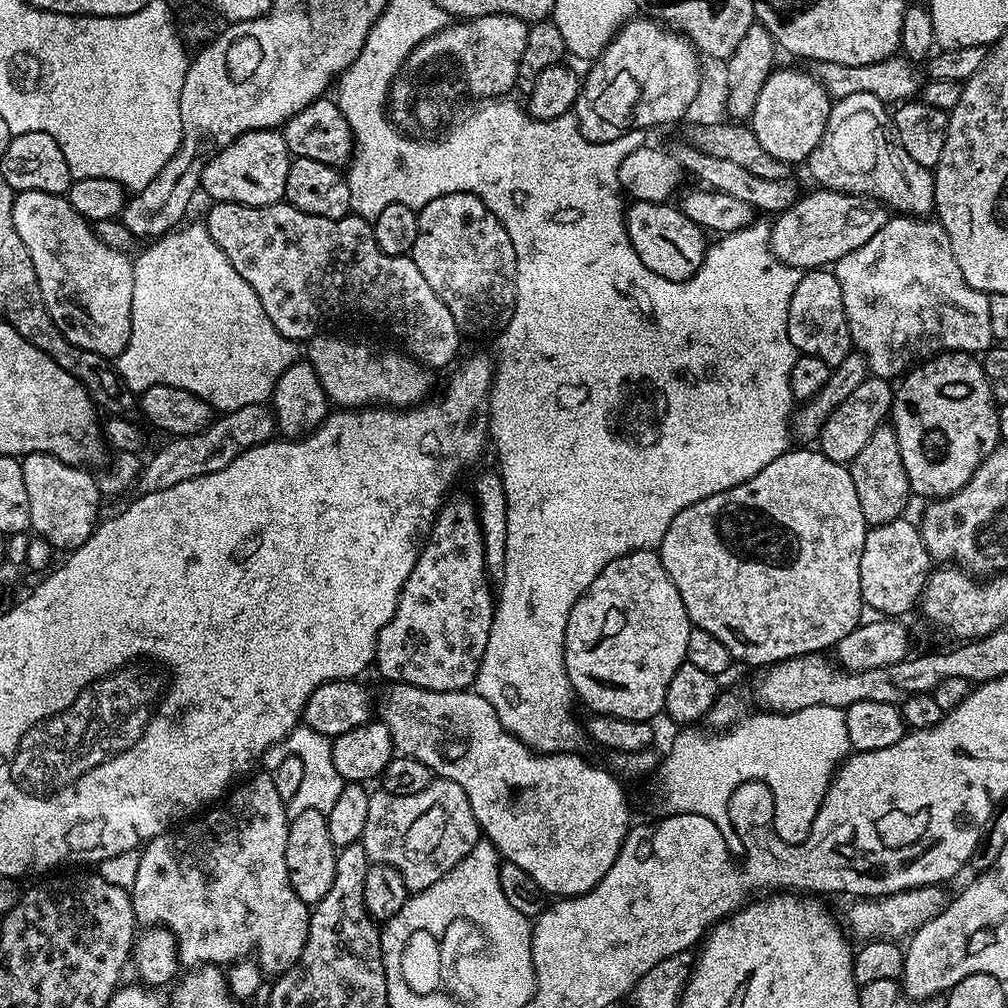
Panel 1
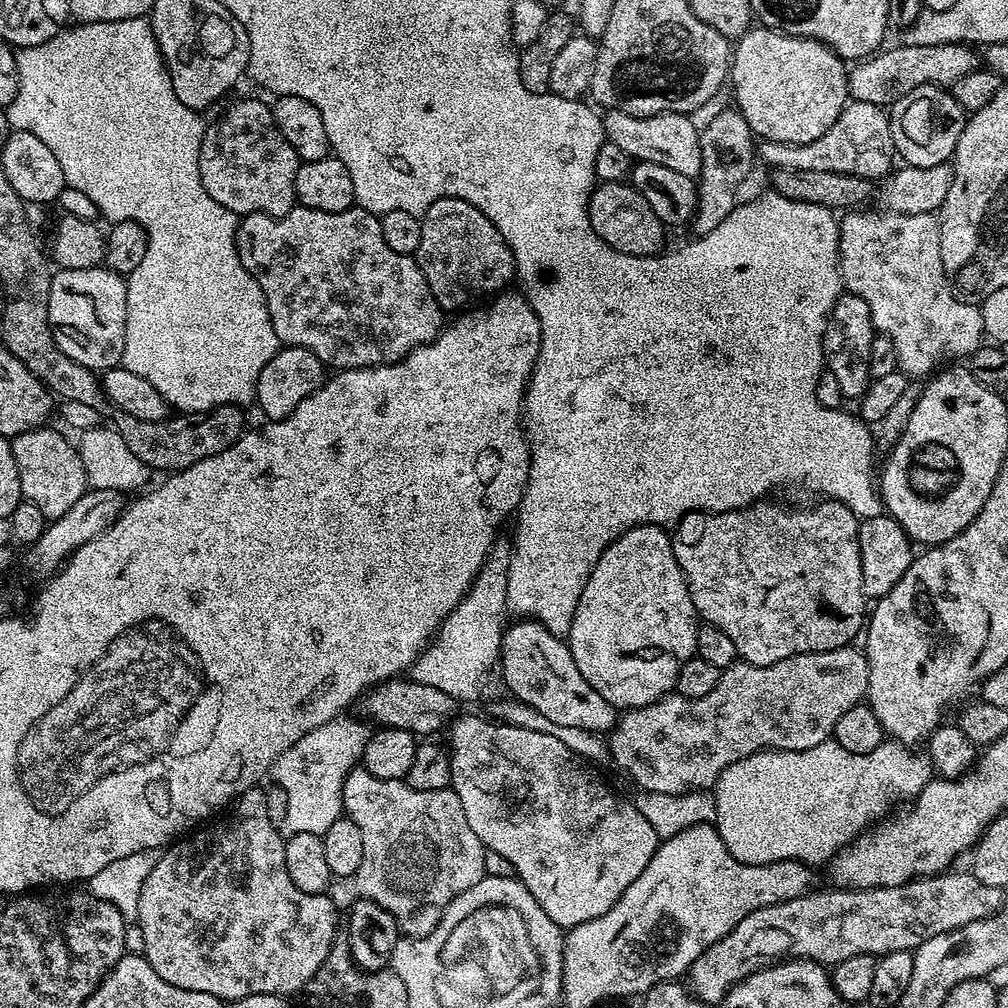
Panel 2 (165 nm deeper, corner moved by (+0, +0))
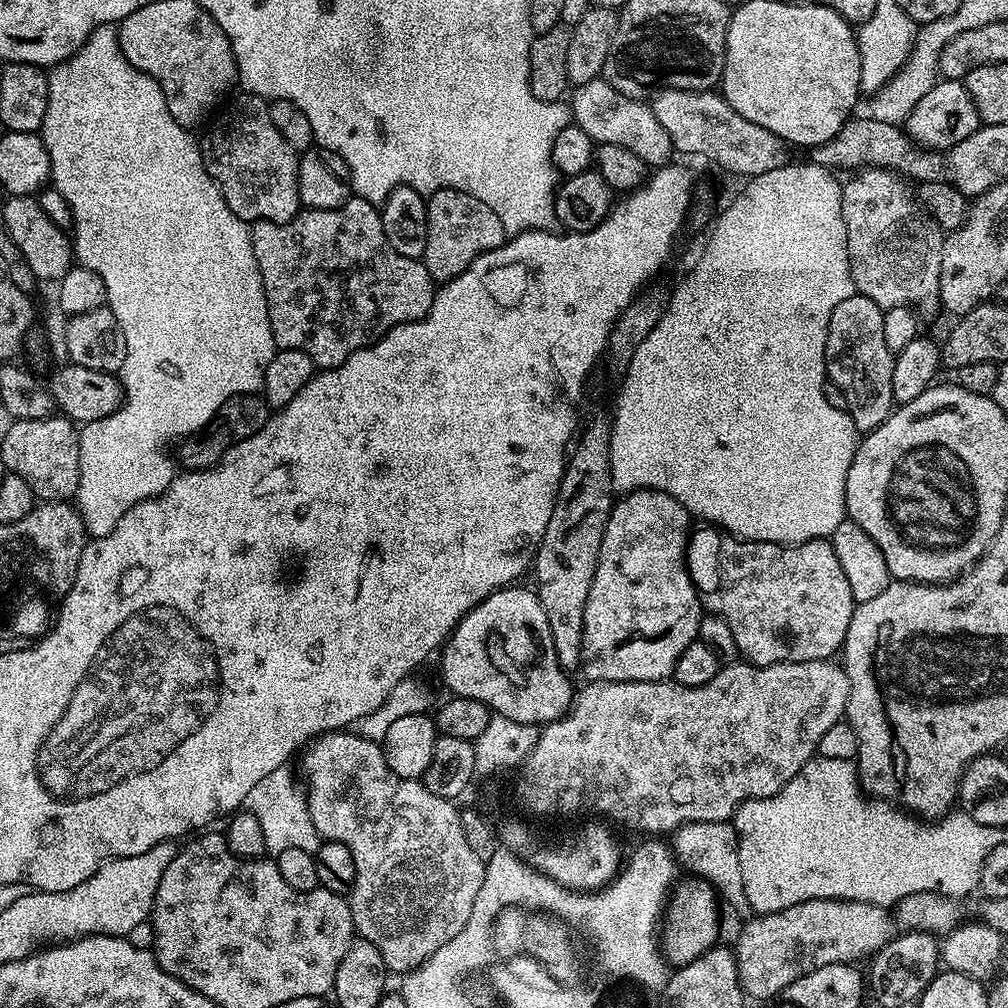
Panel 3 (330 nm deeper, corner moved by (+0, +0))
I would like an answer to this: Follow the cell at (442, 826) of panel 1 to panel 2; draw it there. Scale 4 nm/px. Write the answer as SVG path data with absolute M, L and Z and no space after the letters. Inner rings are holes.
M357 766L346 778L342 798L347 819L362 830L362 866L358 866L354 877L358 893L363 899L373 900L382 910L388 911L405 937L430 934L450 901L470 890L470 886L485 876L485 846L478 834L470 830L466 810L462 810L462 802L456 792L448 788L414 790L404 780L374 778L374 774Z

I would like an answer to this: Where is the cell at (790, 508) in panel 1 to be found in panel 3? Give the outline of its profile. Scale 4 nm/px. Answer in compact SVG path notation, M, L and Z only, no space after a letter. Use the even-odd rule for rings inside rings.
M700 526L688 538L686 567L705 613L721 616L734 630L740 656L749 664L797 664L826 660L844 647L846 630L857 603L850 594L850 582L838 566L831 539L811 540L805 544L771 544L741 540L715 526Z

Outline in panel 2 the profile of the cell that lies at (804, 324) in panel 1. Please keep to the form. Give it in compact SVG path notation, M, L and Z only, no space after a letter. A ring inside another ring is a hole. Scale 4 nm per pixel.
M841 295L828 317L828 327L824 333L824 362L827 371L838 378L838 386L842 386L845 398L859 398L868 389L872 376L873 335L870 306L866 306L866 302L862 302L862 298L857 296Z

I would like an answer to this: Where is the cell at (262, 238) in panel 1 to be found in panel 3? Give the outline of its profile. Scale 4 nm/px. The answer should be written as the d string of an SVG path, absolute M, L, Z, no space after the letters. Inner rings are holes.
M350 198L343 208L331 208L330 210L309 208L301 211L293 220L287 220L284 224L275 224L269 220L257 220L251 225L251 230L254 258L258 262L258 270L262 274L264 293L268 299L270 326L272 327L277 349L302 350L312 359L313 365L317 369L339 368L342 362L346 362L346 358L350 358L350 354L362 350L367 344L375 344L395 324L421 320L432 308L432 303L436 297L437 285L434 283L432 275L426 270L423 259L406 258L406 254L398 254L398 250L394 250L394 246L390 246L390 242L386 238L386 230L382 230L380 208L371 204L369 200Z

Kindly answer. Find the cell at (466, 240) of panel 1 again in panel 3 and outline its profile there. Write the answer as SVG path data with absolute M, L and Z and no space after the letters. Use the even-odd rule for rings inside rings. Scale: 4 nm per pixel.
M443 188L431 193L426 200L428 206L428 234L423 262L433 281L447 282L474 262L482 254L495 248L501 248L506 239L502 222L498 222L498 214L486 206L474 194L466 194L458 190Z

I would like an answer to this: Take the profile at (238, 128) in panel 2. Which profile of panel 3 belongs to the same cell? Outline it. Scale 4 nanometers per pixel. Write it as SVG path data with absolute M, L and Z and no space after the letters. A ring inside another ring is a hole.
M240 94L217 118L208 137L203 137L202 151L210 178L218 186L222 198L226 198L226 206L230 206L238 218L284 224L293 220L302 208L298 194L300 158L290 142L278 134L268 106L269 101L263 96Z

